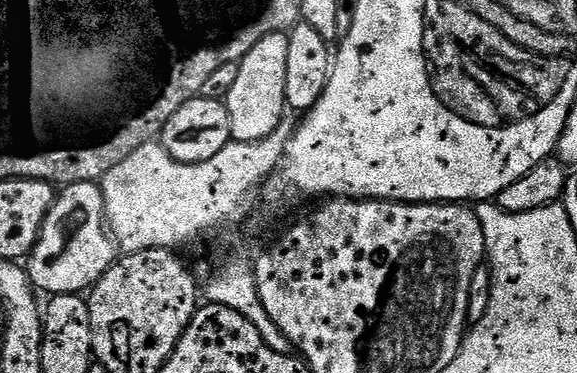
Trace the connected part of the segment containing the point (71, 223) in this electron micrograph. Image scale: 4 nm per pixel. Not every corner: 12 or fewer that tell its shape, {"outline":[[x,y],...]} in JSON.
{"outline":[[94,182],[57,193],[26,259],[41,295],[91,291],[118,257]]}

